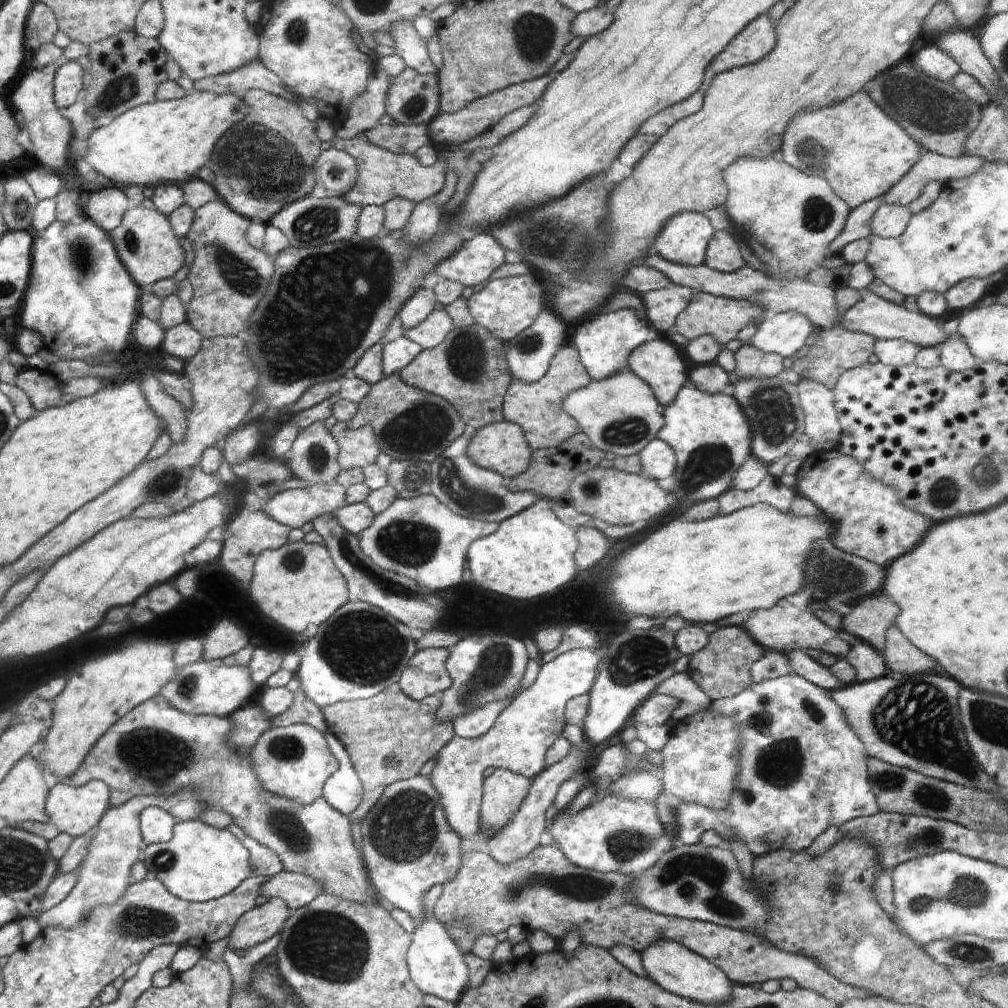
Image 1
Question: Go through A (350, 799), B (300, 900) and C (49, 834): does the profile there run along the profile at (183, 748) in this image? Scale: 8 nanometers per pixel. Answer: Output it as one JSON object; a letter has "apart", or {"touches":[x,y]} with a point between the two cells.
{"A":{"touches":[333,807]},"B":{"touches":[307,875]},"C":{"touches":[88,782]}}

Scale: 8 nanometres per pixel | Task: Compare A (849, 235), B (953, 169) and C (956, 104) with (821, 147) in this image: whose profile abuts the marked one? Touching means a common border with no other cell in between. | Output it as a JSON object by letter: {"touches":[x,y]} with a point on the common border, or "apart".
{"A":{"touches":[866,201]},"B":{"touches":[904,175]},"C":{"touches":[893,120]}}

